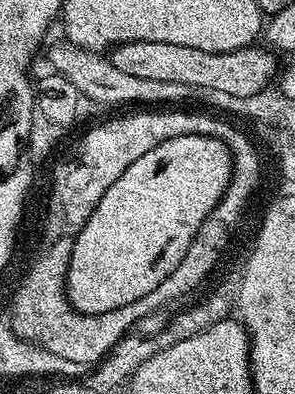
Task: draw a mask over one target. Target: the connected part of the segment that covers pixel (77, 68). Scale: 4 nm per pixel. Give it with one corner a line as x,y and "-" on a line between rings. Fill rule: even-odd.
61,39
58,45
49,49
48,67
54,74
69,77
78,89
80,96
87,102
98,101
101,105
129,105
132,101
181,101
184,97
193,97
195,90
183,83
155,83
155,79
135,79
135,75
127,75
119,71
112,60
105,61
101,55
82,51

